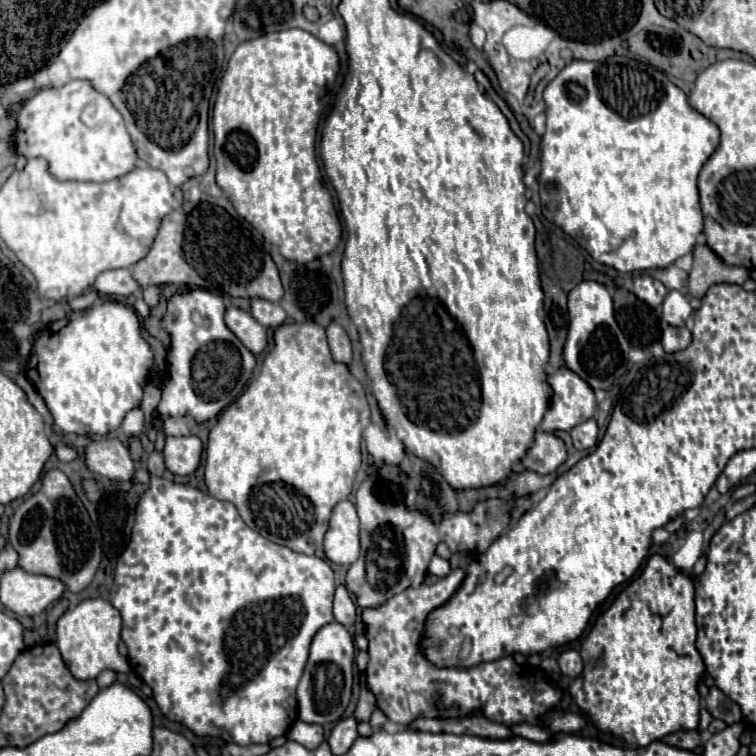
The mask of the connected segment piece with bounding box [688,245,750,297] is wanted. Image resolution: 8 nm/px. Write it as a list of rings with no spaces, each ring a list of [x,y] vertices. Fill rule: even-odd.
[[[696,245],[694,265],[688,277],[688,291],[694,297],[704,297],[704,293],[714,283],[738,283],[742,285],[750,277],[750,271],[744,267],[724,265],[708,245]]]

